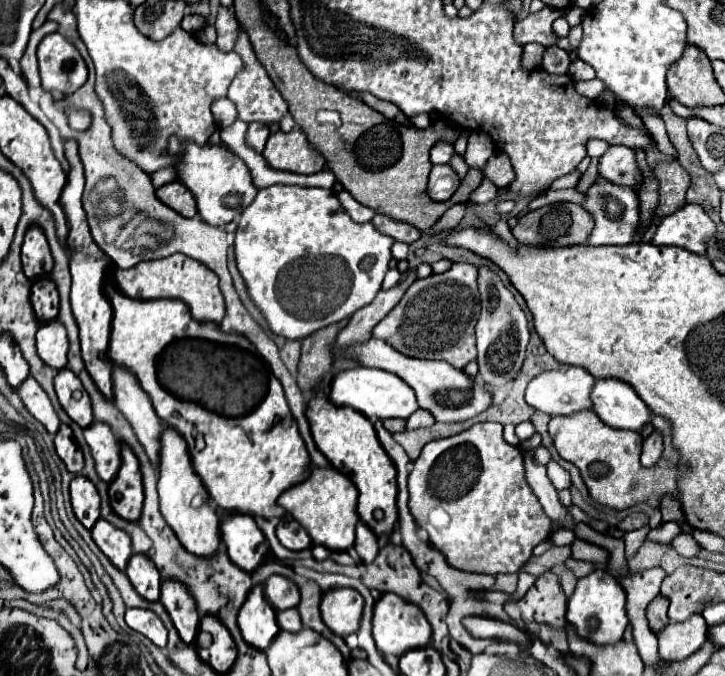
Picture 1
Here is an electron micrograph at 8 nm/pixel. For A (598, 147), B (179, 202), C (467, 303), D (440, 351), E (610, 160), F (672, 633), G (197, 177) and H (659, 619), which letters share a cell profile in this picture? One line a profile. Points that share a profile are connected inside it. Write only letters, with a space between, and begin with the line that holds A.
A
B
C D
E
F
G
H

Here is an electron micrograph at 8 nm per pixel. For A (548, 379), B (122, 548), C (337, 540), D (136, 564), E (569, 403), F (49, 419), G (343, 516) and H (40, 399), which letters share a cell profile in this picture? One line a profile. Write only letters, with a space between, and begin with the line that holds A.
A E
B
C G
D
F H

